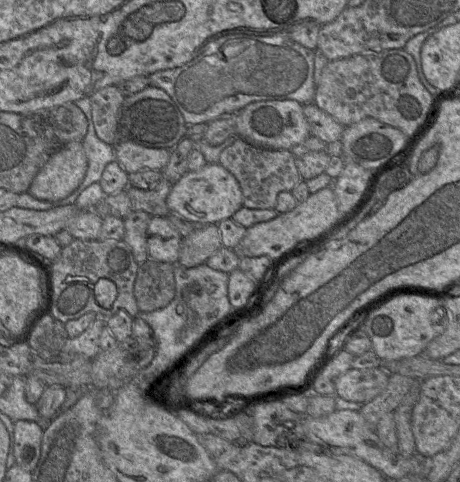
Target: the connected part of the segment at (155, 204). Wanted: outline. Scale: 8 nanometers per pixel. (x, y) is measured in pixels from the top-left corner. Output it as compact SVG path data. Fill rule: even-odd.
M162 178L153 190L141 190L129 185L125 191L133 211L144 211L151 217L167 217L169 213L167 198L172 186L172 183Z

